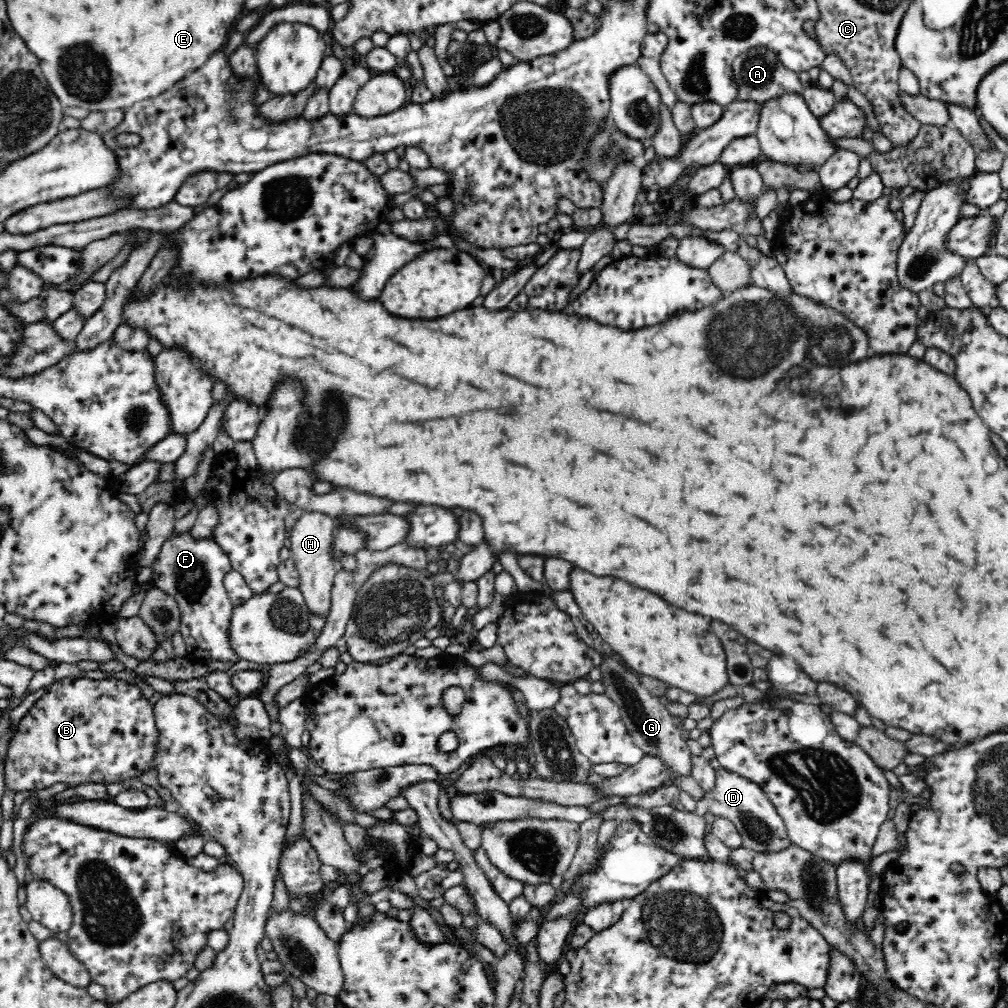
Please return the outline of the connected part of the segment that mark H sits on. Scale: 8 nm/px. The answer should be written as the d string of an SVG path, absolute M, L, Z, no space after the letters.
M305 512L295 522L289 534L290 555L299 572L299 589L310 612L327 618L331 609L331 588L336 573L342 569L338 559L332 557L332 528L335 522L331 516L320 512Z

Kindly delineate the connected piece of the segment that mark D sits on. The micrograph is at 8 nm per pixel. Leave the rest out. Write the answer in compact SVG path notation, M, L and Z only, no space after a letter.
M722 768L715 772L714 786L704 792L703 797L696 803L696 814L704 817L704 814L711 812L715 817L730 820L741 835L743 846L756 853L787 849L792 844L787 836L788 831L764 789L756 782L730 770Z

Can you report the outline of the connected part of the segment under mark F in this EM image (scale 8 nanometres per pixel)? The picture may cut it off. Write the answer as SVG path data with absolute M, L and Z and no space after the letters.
M190 531L177 535L172 532L165 538L160 552L151 562L151 566L152 577L149 585L158 587L160 590L171 594L177 600L181 616L179 631L186 644L189 660L202 661L206 658L211 658L212 661L222 660L232 664L237 663L240 658L232 650L229 643L230 617L235 606L228 596L223 581L226 574L233 568L228 554L224 553L214 536L210 535L207 538L197 540L192 537Z

